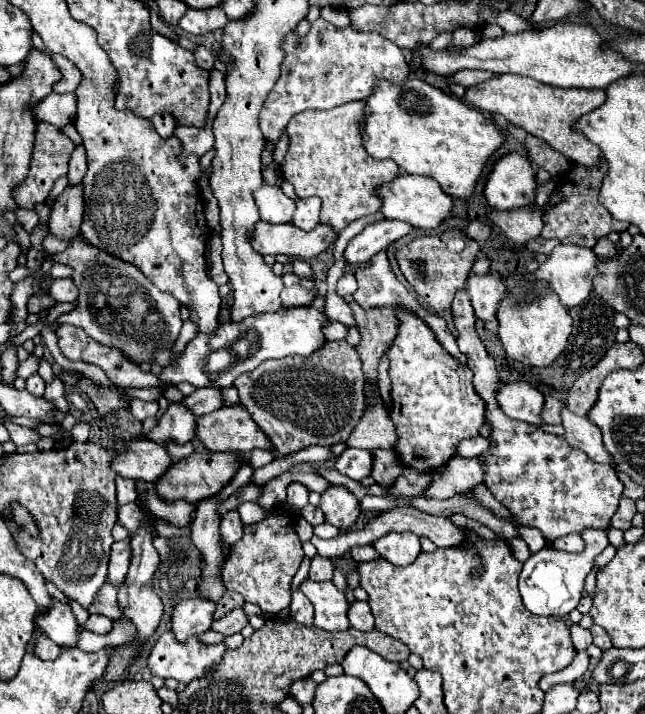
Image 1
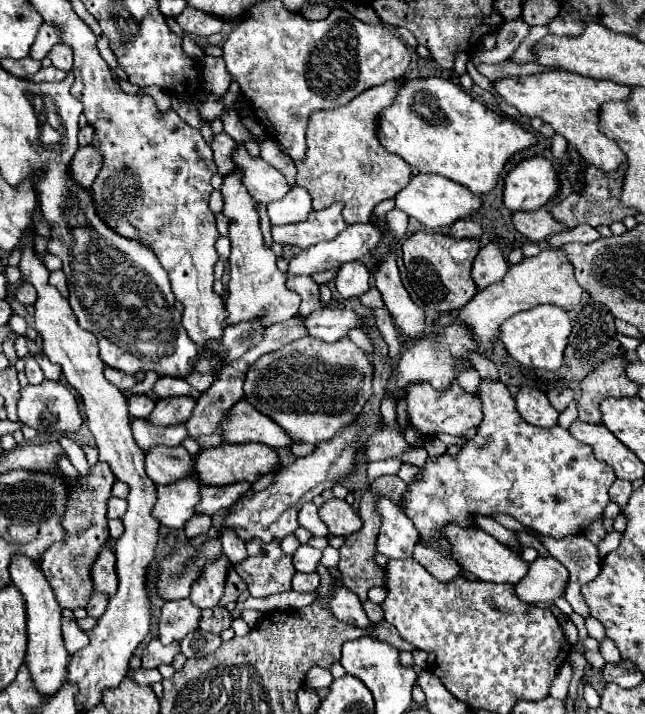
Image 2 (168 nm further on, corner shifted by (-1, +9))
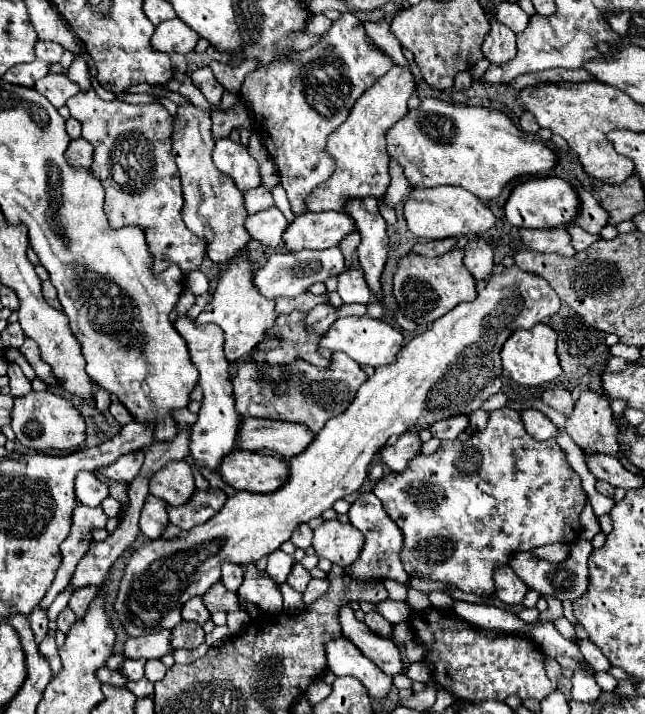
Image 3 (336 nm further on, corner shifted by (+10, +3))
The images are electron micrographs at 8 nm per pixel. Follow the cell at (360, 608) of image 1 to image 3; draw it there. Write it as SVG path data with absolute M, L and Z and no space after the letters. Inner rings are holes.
M371 611L371 613L365 613L365 617L363 617L363 623L373 631L373 633L377 633L377 635L381 635L381 637L391 637L391 631L393 631L393 625L385 619L385 617L381 617L379 613L375 613L375 611Z

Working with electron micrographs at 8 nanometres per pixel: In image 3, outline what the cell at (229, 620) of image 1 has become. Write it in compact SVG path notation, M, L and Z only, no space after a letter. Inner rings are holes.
M181 621L177 627L173 627L173 651L177 649L195 649L205 641L201 625L195 625L191 621Z

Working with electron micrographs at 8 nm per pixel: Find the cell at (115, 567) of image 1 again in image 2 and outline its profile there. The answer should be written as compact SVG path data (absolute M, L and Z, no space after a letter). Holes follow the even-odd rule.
M102 547L98 561L92 567L92 579L94 579L94 589L104 591L108 595L116 593L116 559L114 559L114 549L112 547Z

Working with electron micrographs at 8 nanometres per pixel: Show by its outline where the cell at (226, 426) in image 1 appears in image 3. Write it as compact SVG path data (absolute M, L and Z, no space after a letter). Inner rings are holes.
M245 417L239 431L239 447L247 451L271 449L285 459L291 459L297 453L303 453L313 437L315 433L309 433L301 423Z

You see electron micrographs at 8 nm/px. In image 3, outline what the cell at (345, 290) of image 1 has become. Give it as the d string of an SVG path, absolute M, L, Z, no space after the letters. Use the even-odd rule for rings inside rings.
M345 271L339 275L339 287L337 293L341 295L343 303L369 303L373 293L365 281L363 271Z

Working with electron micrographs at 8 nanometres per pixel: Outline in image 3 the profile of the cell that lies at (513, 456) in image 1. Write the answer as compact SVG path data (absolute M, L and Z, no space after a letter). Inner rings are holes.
M497 409L491 411L489 417L489 425L487 429L471 435L467 441L443 441L441 447L431 453L431 455L417 455L409 461L407 469L403 473L389 473L383 479L377 481L373 493L381 499L387 515L397 523L397 527L403 533L403 551L401 551L401 563L407 571L409 577L421 577L421 579L429 579L429 581L441 581L447 585L453 585L465 593L475 593L475 595L493 595L493 573L497 567L507 565L509 555L519 553L519 551L531 551L535 547L541 545L551 545L551 543L573 543L579 533L581 533L581 525L579 525L579 515L585 507L585 499L587 493L581 487L581 479L579 475L571 469L571 465L565 459L563 449L557 445L555 439L549 441L535 441L523 427L521 415L515 413L513 409Z

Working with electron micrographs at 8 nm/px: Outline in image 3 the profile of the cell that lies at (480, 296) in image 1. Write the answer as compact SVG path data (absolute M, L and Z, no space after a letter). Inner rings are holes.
M473 239L465 245L465 265L471 271L471 275L481 281L491 275L493 269L493 251L485 243L485 239Z

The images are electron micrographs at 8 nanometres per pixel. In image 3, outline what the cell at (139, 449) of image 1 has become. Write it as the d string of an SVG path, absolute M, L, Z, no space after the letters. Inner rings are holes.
M175 461L165 465L149 483L151 495L167 501L169 505L185 505L195 493L193 471L187 461Z

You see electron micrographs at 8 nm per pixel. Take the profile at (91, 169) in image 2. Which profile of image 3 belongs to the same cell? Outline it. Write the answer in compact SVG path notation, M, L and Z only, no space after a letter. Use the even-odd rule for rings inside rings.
M83 137L79 139L73 139L69 143L69 149L67 149L67 159L73 167L85 167L89 169L91 167L91 159L93 159L93 145L89 145L89 141L85 141Z

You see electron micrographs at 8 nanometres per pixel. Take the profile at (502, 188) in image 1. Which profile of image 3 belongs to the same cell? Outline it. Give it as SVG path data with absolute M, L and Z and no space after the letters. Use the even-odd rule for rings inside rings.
M541 177L521 183L513 189L511 197L505 203L505 217L511 225L521 229L557 229L575 221L579 215L579 195L577 191L559 177Z

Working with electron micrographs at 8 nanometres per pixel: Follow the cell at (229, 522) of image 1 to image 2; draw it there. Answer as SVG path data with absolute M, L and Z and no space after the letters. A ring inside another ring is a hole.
M224 531L224 535L220 535L220 543L222 543L222 551L224 555L230 559L230 563L238 563L246 559L246 545L238 535L232 535L232 531Z

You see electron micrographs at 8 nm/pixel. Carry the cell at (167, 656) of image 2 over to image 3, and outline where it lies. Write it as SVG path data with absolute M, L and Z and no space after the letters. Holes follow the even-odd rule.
M125 659L119 673L123 677L127 677L129 681L137 681L143 677L143 667L145 667L145 661L141 661L141 659Z

